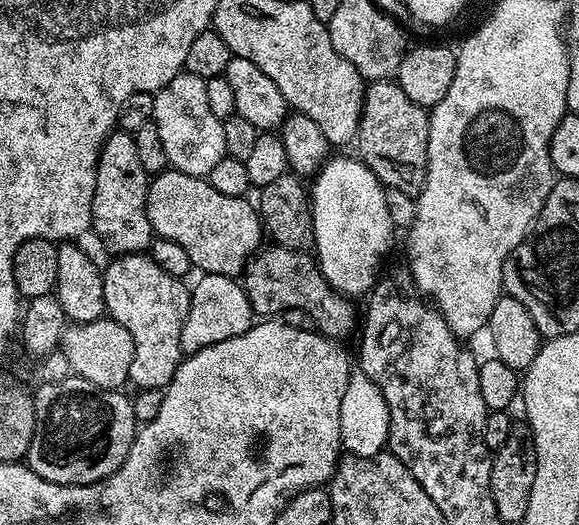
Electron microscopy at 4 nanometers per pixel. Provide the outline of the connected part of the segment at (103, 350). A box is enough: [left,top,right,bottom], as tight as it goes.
[59,319,135,390]

